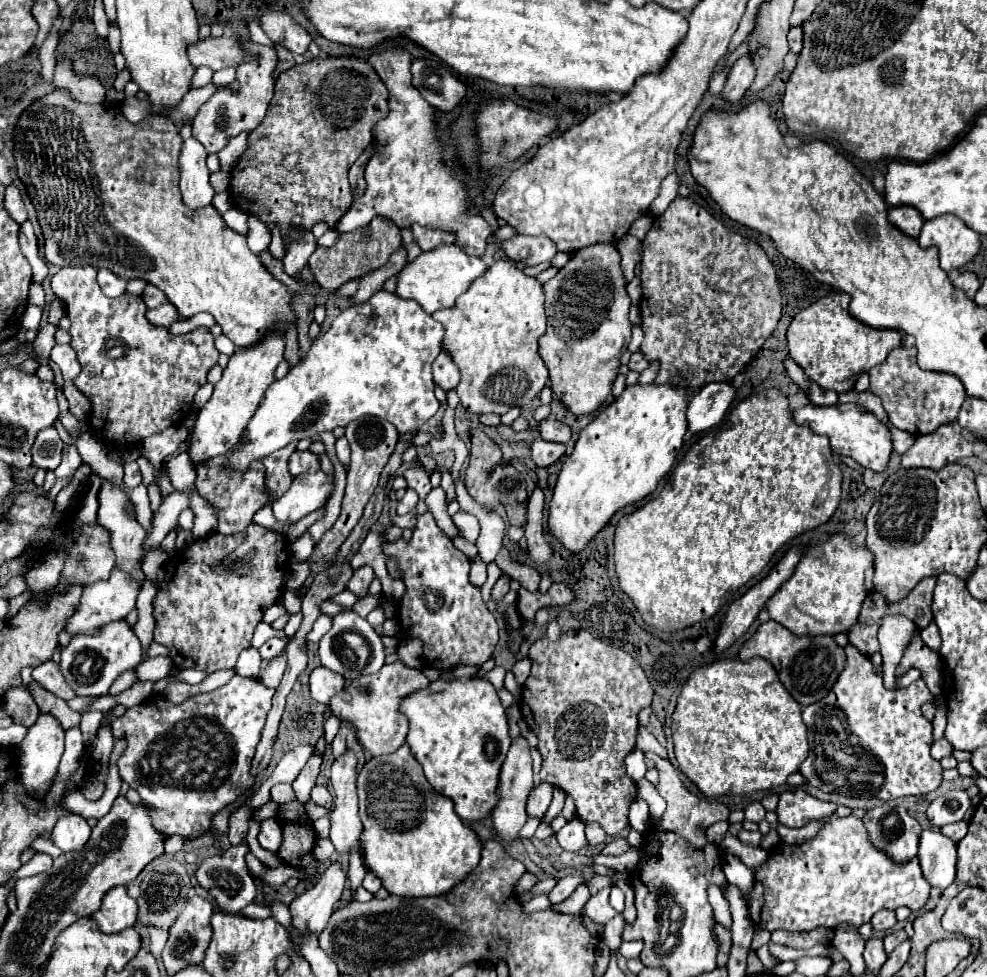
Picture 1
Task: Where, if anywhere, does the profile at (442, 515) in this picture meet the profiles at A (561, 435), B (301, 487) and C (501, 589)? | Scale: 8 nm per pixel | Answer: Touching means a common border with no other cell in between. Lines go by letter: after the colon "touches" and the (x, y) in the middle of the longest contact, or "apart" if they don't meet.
A: apart
B: apart
C: apart

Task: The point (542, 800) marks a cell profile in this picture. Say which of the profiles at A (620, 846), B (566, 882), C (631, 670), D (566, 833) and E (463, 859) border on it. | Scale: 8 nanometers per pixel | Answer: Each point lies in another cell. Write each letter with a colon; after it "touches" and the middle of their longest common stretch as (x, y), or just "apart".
A: apart
B: apart
C: touches (546, 782)
D: apart
E: apart

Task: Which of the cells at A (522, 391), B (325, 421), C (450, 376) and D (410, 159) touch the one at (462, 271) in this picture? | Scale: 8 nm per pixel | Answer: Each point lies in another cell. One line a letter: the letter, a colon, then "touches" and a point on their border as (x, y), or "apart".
A: touches (460, 294)
B: touches (413, 300)
C: apart
D: touches (465, 251)

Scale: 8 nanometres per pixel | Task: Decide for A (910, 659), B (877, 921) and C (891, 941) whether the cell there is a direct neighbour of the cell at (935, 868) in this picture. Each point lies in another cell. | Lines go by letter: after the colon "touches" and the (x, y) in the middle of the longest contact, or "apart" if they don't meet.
A: apart
B: apart
C: apart

